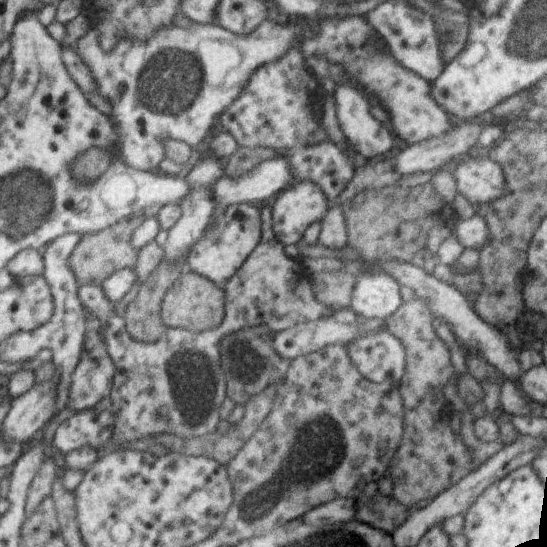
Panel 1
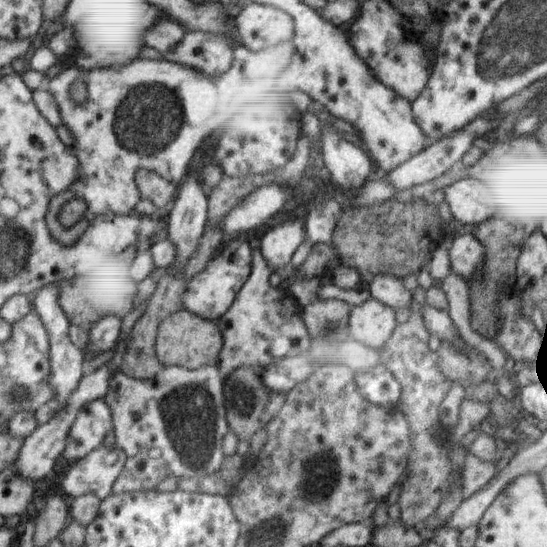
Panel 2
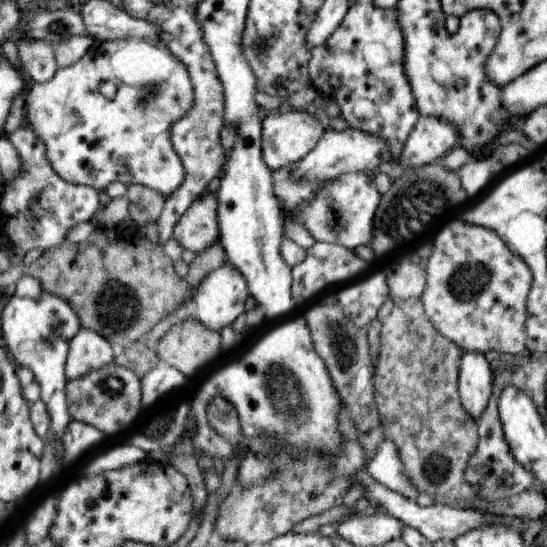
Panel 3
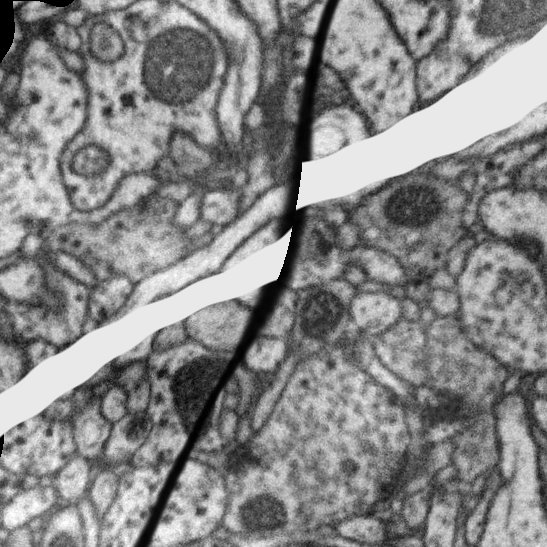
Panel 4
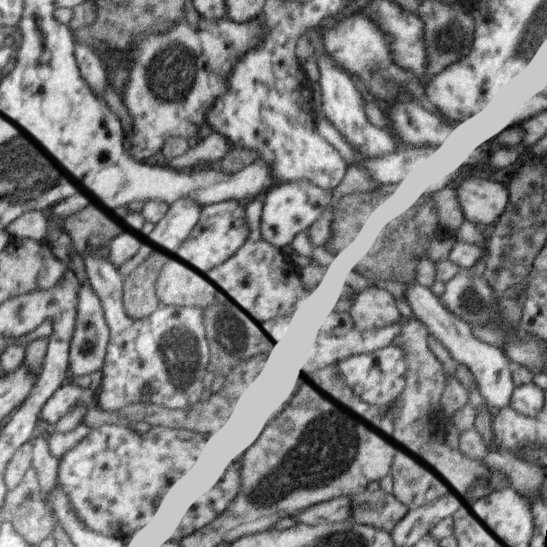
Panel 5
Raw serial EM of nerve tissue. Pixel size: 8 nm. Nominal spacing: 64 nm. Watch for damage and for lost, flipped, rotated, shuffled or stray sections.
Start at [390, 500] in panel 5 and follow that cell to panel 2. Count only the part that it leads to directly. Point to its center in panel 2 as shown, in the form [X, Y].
[399, 540]

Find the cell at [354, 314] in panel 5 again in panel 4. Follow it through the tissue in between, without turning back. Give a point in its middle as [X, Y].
[374, 312]

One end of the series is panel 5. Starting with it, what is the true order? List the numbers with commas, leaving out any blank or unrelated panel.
5, 1, 2, 4, 3

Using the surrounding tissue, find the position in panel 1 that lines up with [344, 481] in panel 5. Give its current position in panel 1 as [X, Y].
[336, 483]

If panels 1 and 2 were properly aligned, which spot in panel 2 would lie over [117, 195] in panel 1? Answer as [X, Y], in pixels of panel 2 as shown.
[102, 237]

